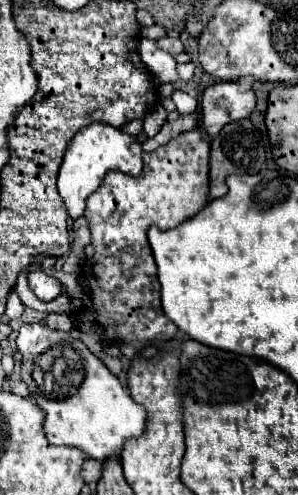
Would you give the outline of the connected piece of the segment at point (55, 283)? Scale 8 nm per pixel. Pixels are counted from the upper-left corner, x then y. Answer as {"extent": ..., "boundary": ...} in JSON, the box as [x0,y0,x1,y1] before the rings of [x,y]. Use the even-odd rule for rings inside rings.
{"extent":[29,270,61,302],"boundary":[[[35,270],[29,274],[29,288],[33,290],[33,294],[43,300],[43,302],[49,302],[49,300],[55,300],[59,294],[61,294],[61,284],[59,280],[55,280],[53,276],[41,272],[41,270]]]}

